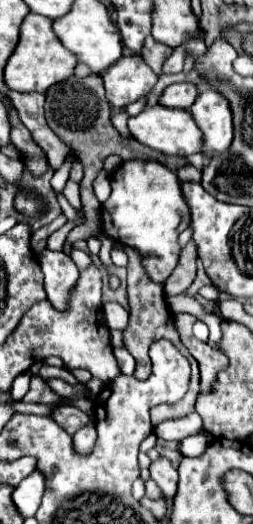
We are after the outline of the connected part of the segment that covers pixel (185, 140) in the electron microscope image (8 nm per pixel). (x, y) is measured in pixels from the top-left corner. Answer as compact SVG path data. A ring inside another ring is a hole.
M161 105L145 107L139 115L129 117L129 129L139 143L143 143L155 151L167 153L167 155L189 157L193 153L203 153L203 133L195 125L191 113L183 111L183 109L169 109L169 107L161 107Z

